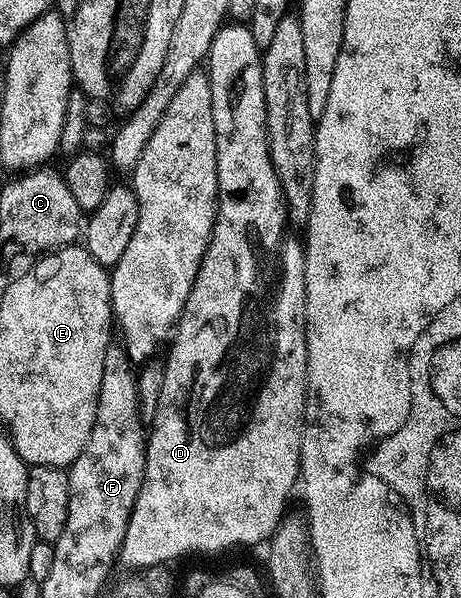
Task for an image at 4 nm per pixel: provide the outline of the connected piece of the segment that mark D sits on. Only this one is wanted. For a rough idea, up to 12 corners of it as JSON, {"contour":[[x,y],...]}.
{"contour":[[261,47],[205,62],[219,211],[118,561],[266,543],[301,478],[304,247]]}

